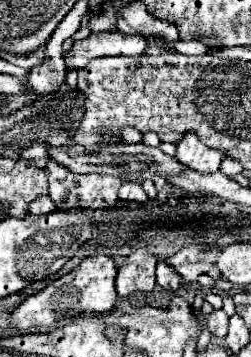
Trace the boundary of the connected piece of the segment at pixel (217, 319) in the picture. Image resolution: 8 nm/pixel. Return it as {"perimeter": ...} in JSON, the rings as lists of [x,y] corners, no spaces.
{"perimeter":[[[213,311],[207,319],[207,327],[211,331],[211,335],[215,337],[225,337],[227,329],[229,329],[229,317],[225,315],[225,311]]]}

